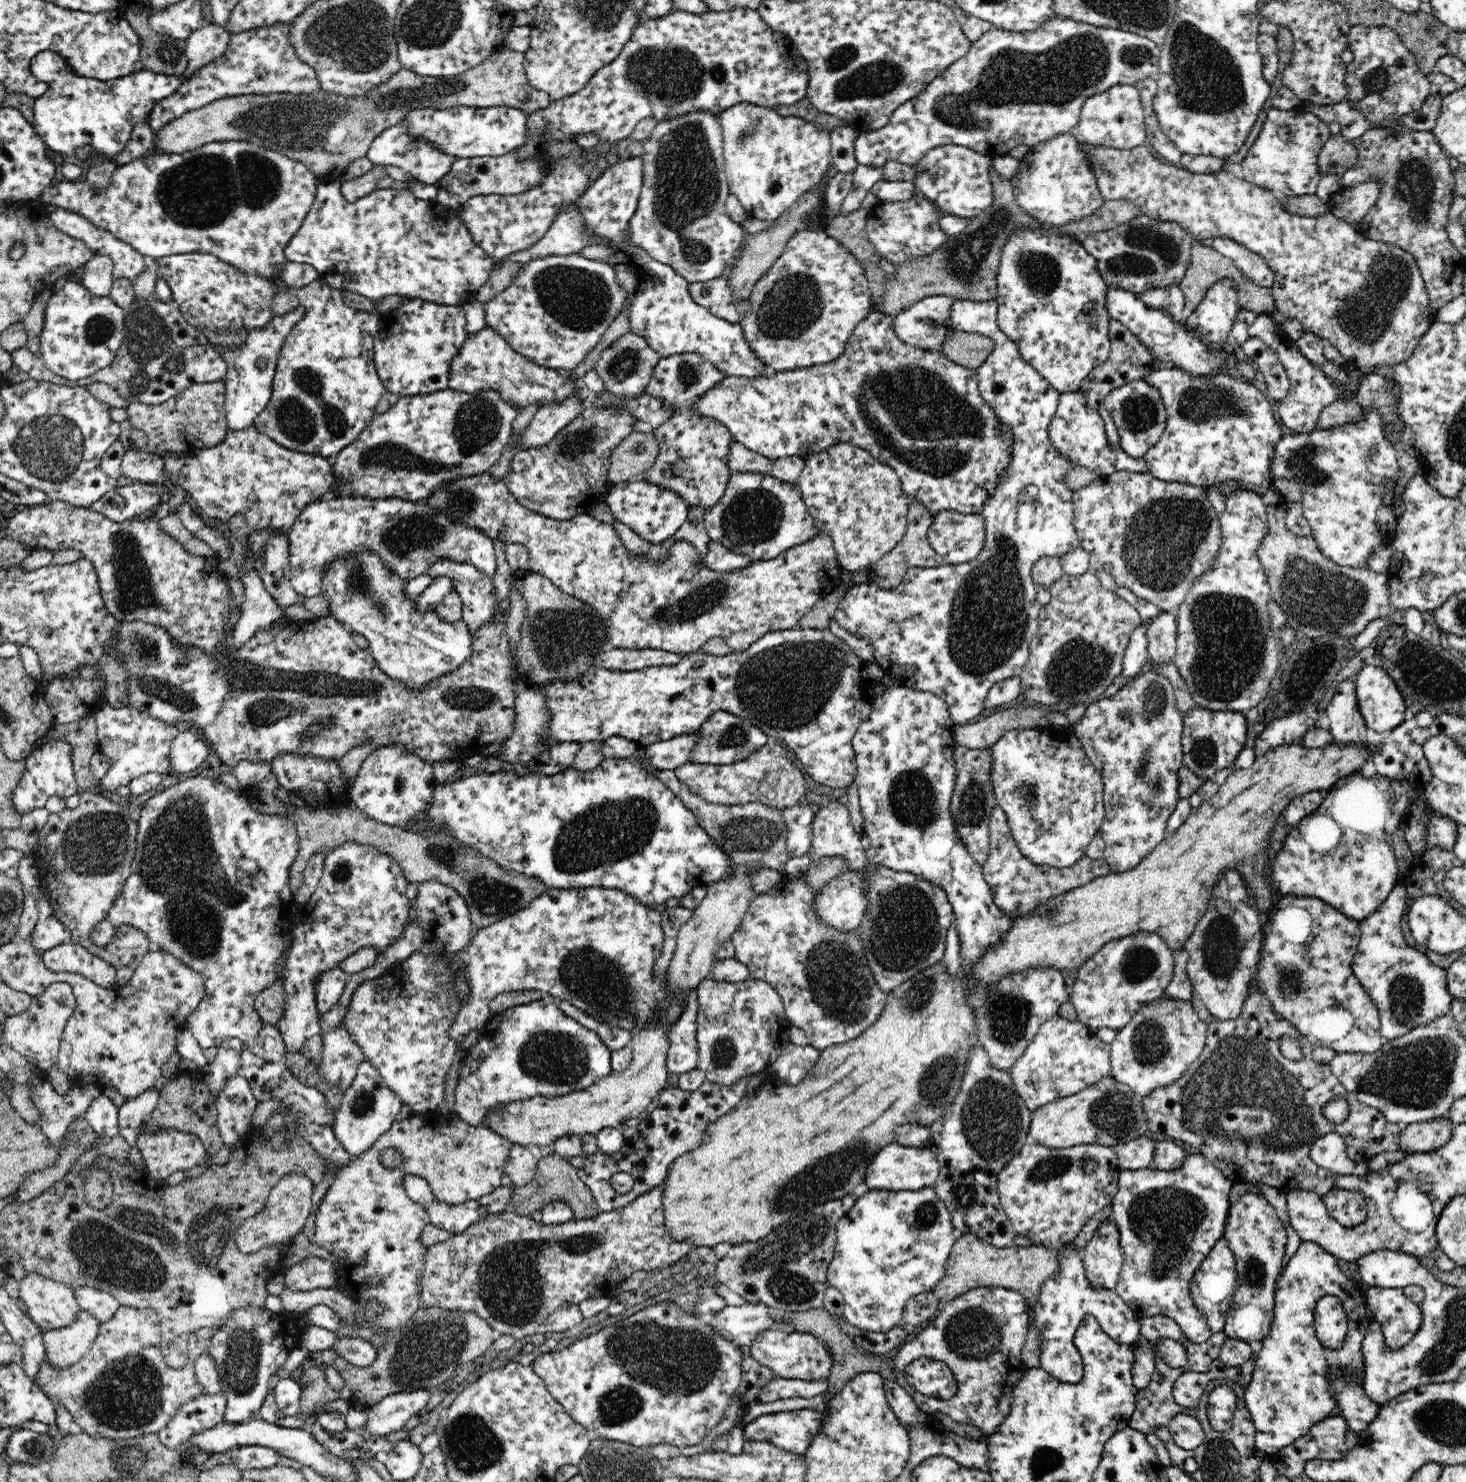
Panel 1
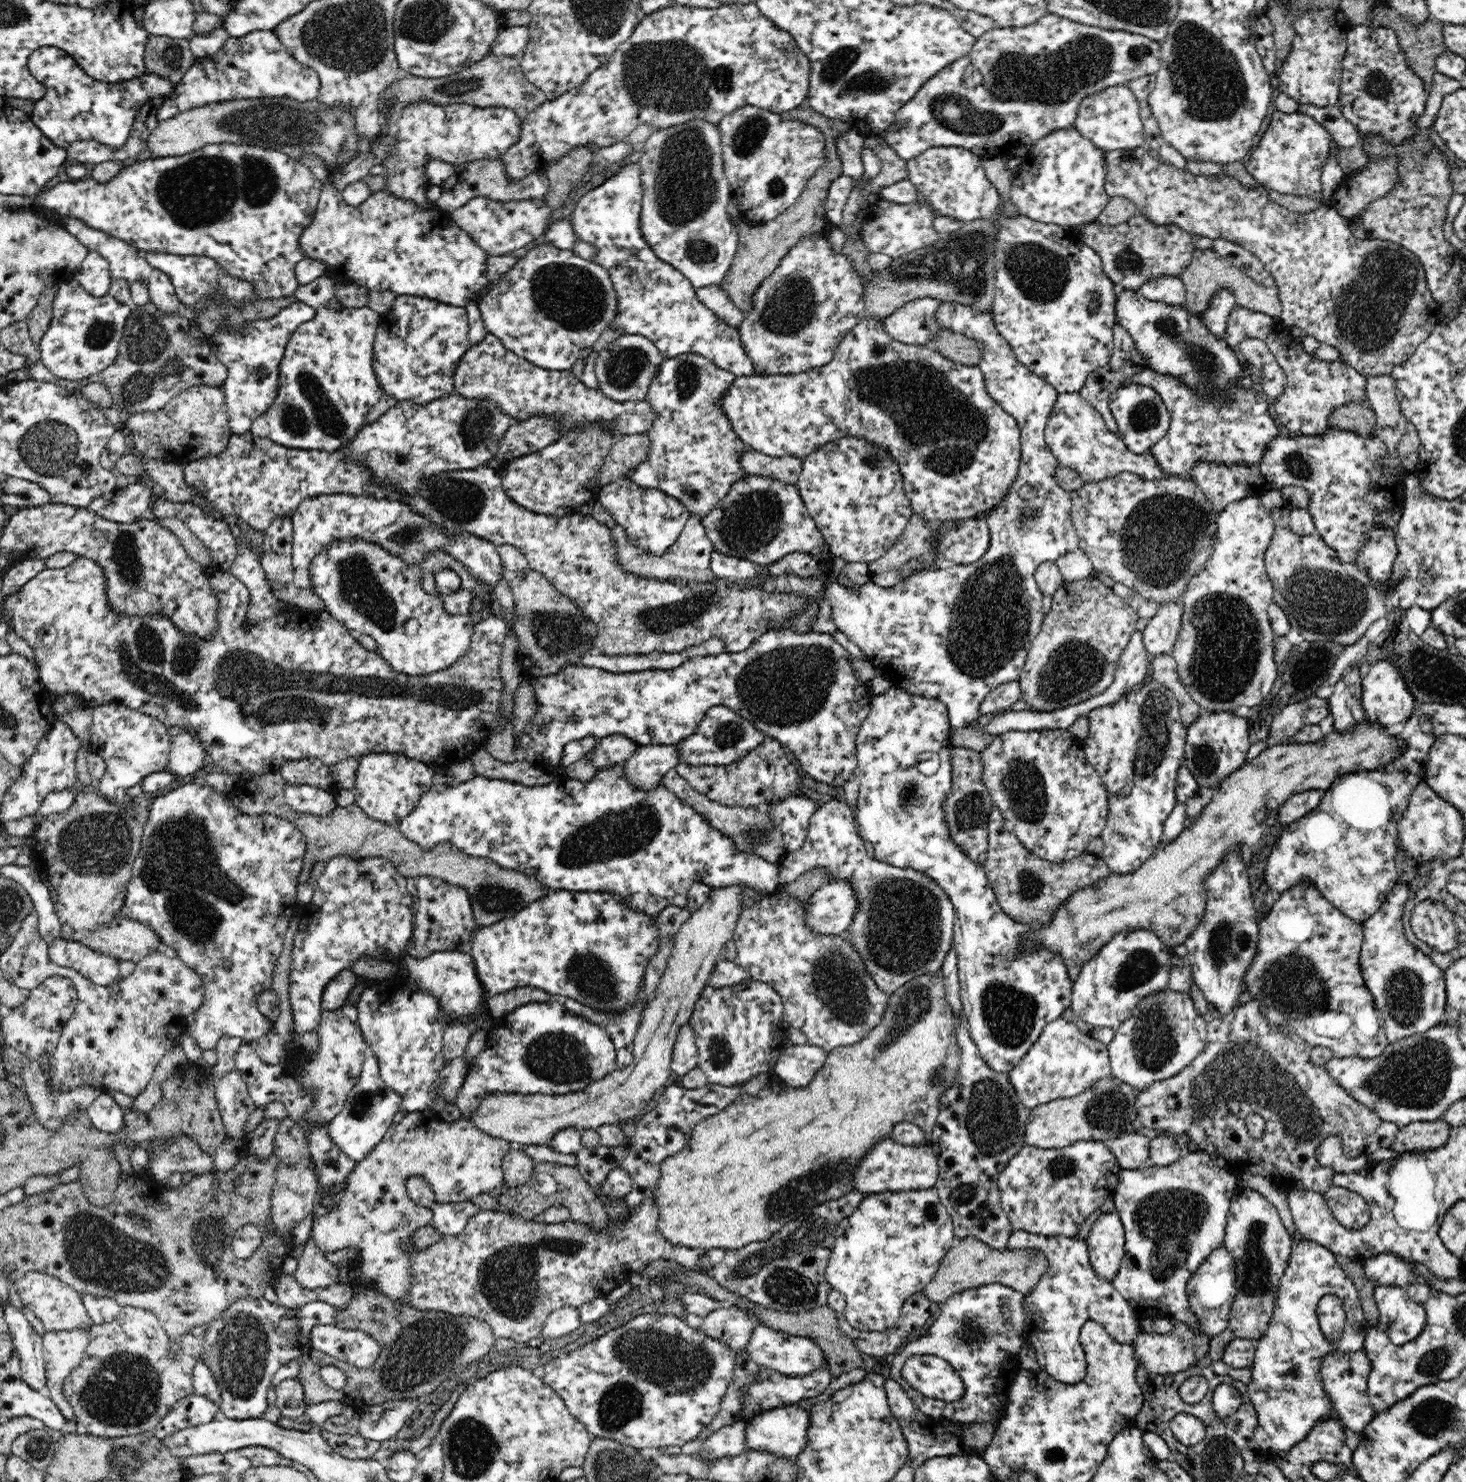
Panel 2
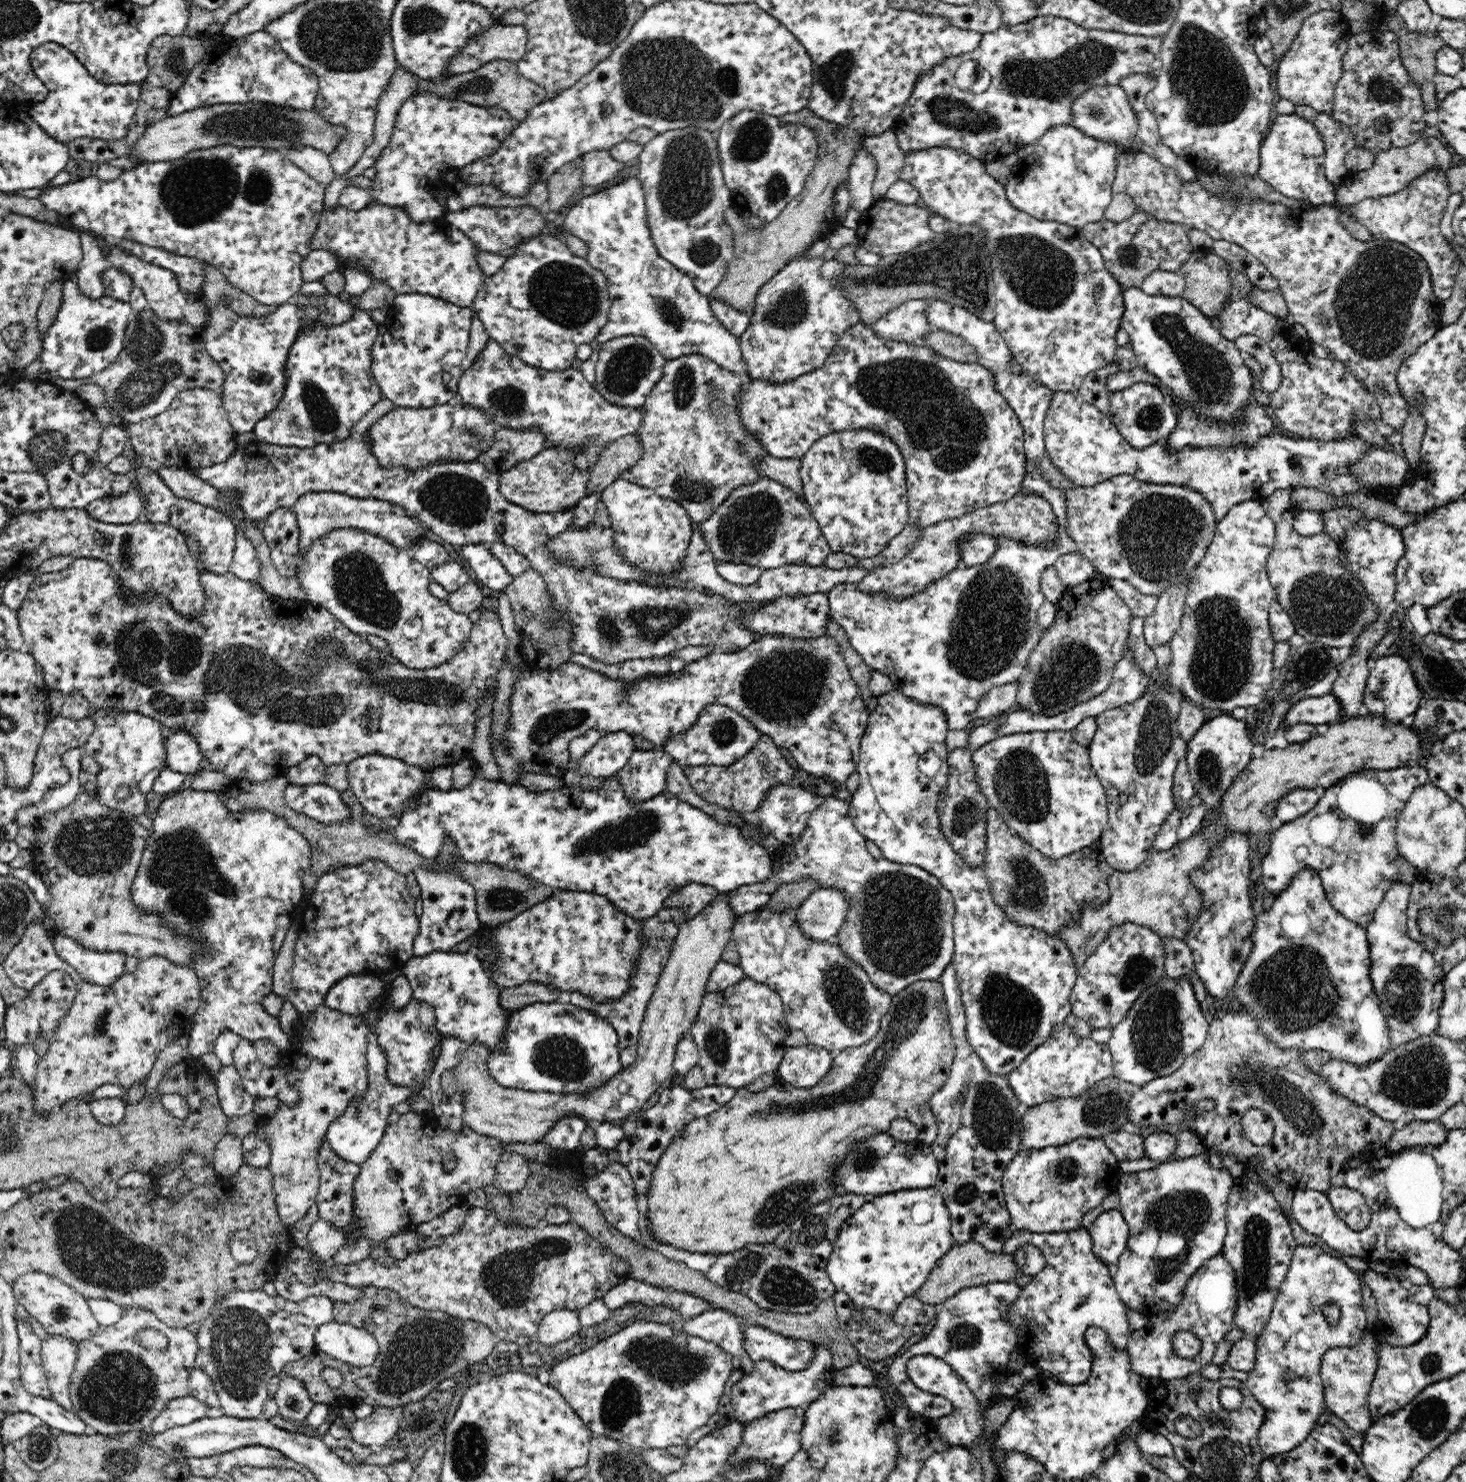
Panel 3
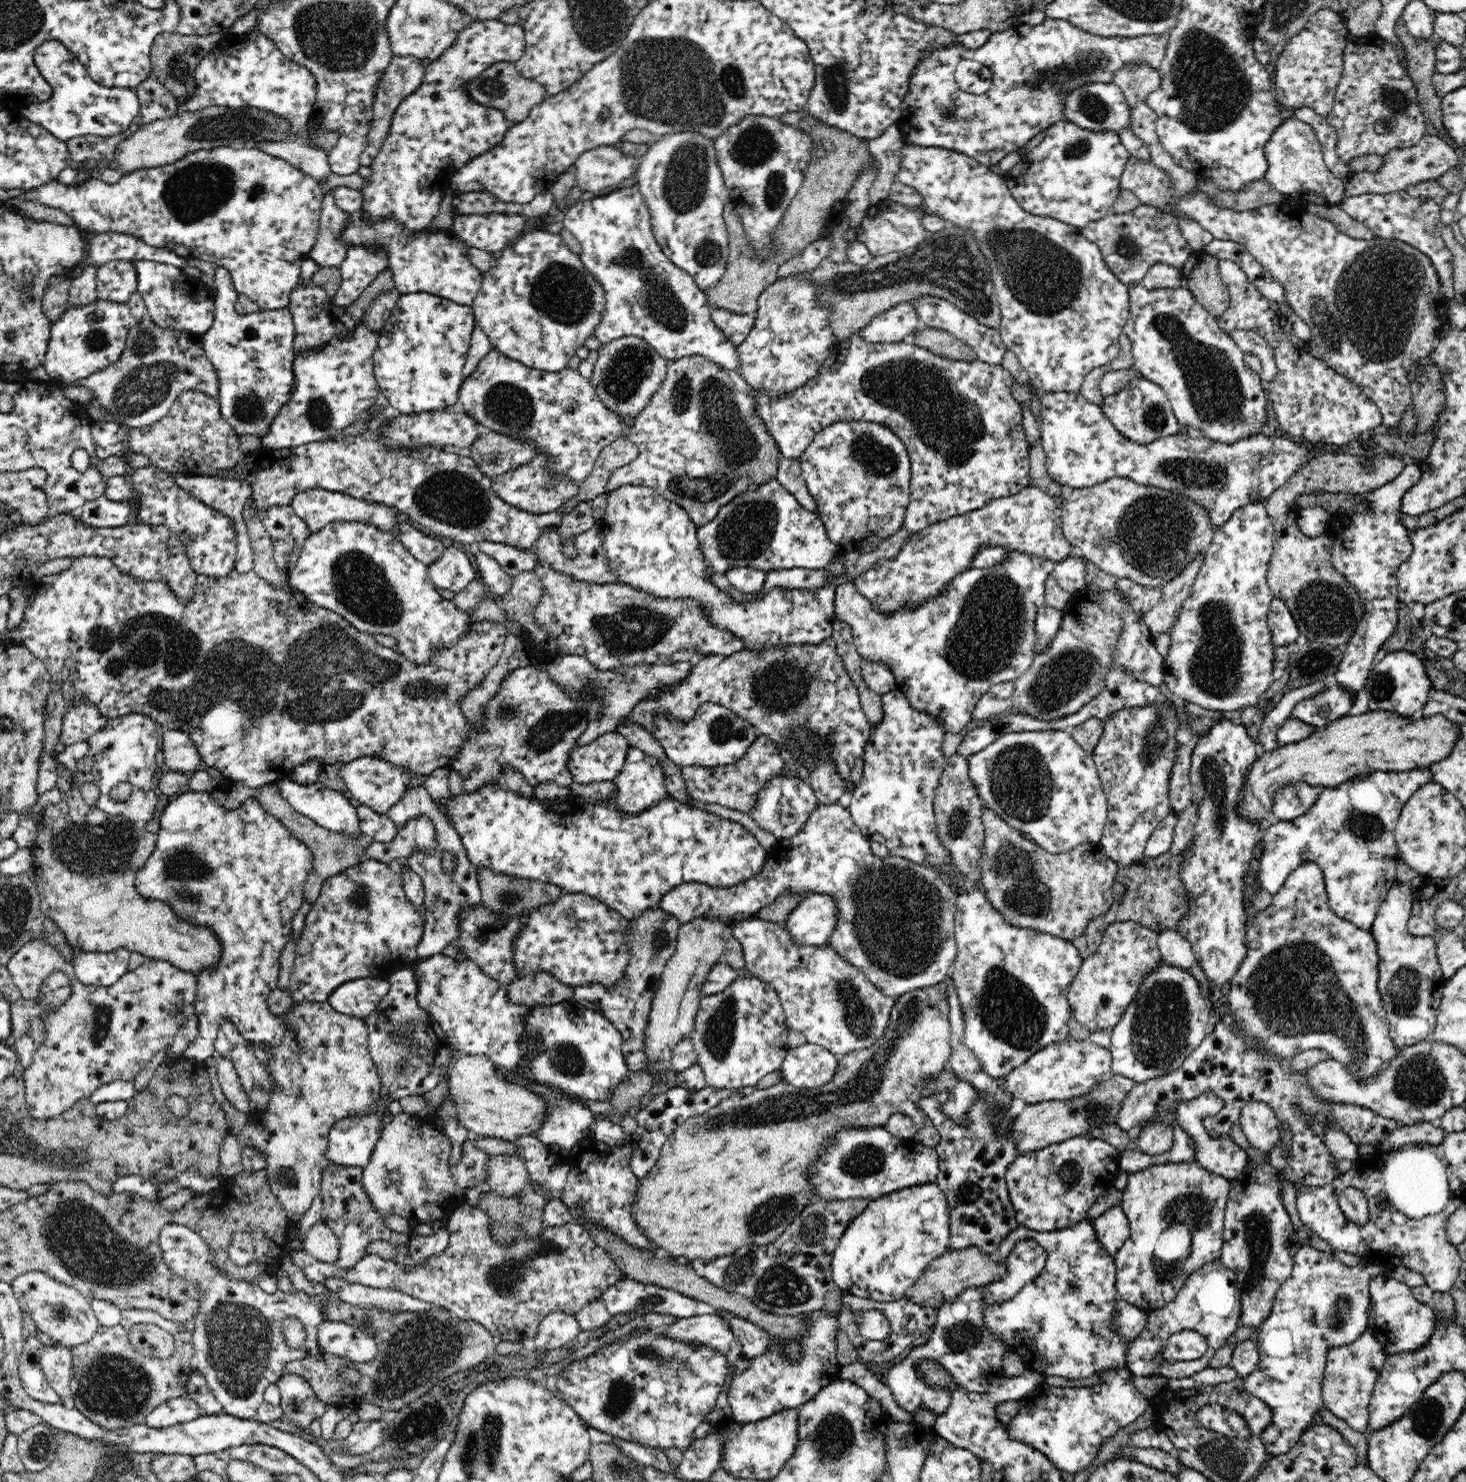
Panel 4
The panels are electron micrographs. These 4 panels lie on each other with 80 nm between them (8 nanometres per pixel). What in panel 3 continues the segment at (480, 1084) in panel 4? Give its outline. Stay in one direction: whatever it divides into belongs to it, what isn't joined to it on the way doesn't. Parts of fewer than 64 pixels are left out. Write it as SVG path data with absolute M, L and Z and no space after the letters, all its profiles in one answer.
M731 891L720 892L706 908L680 925L656 990L648 1002L633 1064L608 1078L608 1082L604 1082L602 1086L584 1093L554 1094L504 1088L492 1081L486 1067L486 1058L491 1048L477 1039L468 1045L463 1059L456 1067L457 1090L462 1094L463 1100L463 1124L467 1124L478 1134L498 1139L505 1144L516 1144L539 1142L559 1120L564 1117L580 1117L589 1125L581 1136L581 1147L588 1149L597 1146L592 1125L628 1118L641 1112L642 1106L672 1074L676 1045L684 1032L689 1032L696 1019L700 1002L707 992L709 976L721 960L720 955L726 944L733 938L732 931L737 916L730 906L730 893Z

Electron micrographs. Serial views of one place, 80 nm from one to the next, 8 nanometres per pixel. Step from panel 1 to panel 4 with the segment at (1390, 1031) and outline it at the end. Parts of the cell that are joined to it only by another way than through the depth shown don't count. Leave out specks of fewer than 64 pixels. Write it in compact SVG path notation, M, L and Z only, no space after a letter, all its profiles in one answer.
M1398 882L1392 886L1380 904L1376 918L1369 928L1378 951L1378 991L1382 997L1383 1009L1386 1012L1389 1024L1389 1035L1393 1043L1402 1048L1420 1042L1420 1040L1431 1038L1437 1022L1437 1015L1442 998L1442 991L1446 978L1441 971L1436 958L1436 942L1432 937L1416 937L1408 932L1407 922L1411 914L1411 889L1410 884Z

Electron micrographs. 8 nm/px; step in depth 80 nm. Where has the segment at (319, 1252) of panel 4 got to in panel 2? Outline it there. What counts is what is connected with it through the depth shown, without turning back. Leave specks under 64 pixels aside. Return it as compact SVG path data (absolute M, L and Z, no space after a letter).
M406 1113L403 1119L392 1124L382 1140L362 1158L354 1161L354 1170L348 1172L344 1186L330 1196L330 1208L323 1208L320 1217L312 1226L312 1237L316 1246L323 1252L335 1252L352 1248L359 1254L354 1261L350 1261L346 1268L358 1272L358 1282L355 1288L362 1288L366 1292L380 1292L391 1302L398 1305L411 1306L410 1277L412 1258L418 1251L406 1247L406 1241L428 1224L433 1222L432 1211L428 1207L417 1205L408 1196L406 1178L420 1176L432 1187L438 1202L459 1203L470 1201L477 1194L490 1193L494 1188L505 1188L502 1161L513 1144L507 1140L494 1138L482 1132L470 1119L456 1119L453 1121L430 1120L429 1113Z

